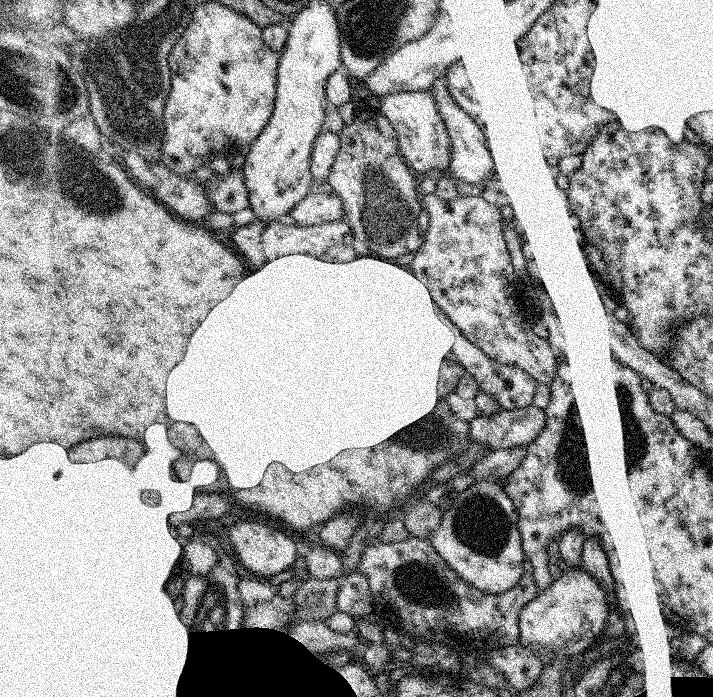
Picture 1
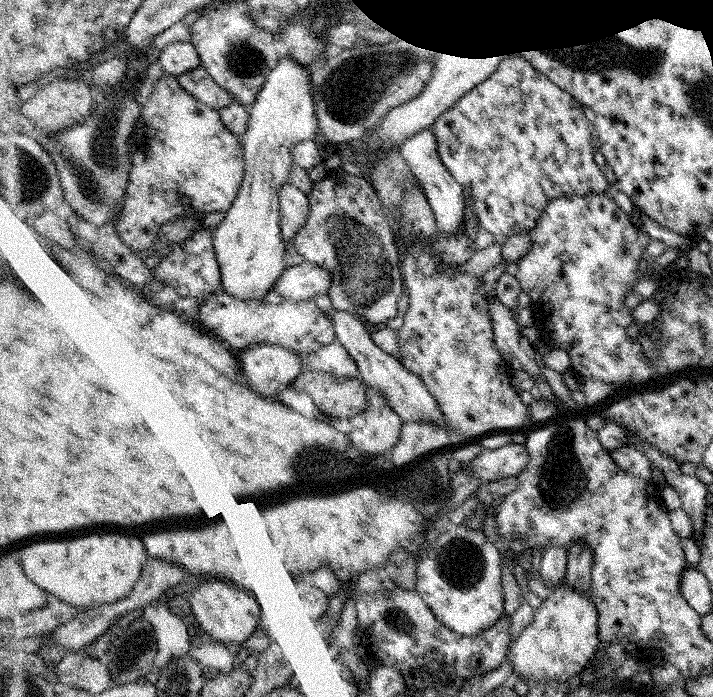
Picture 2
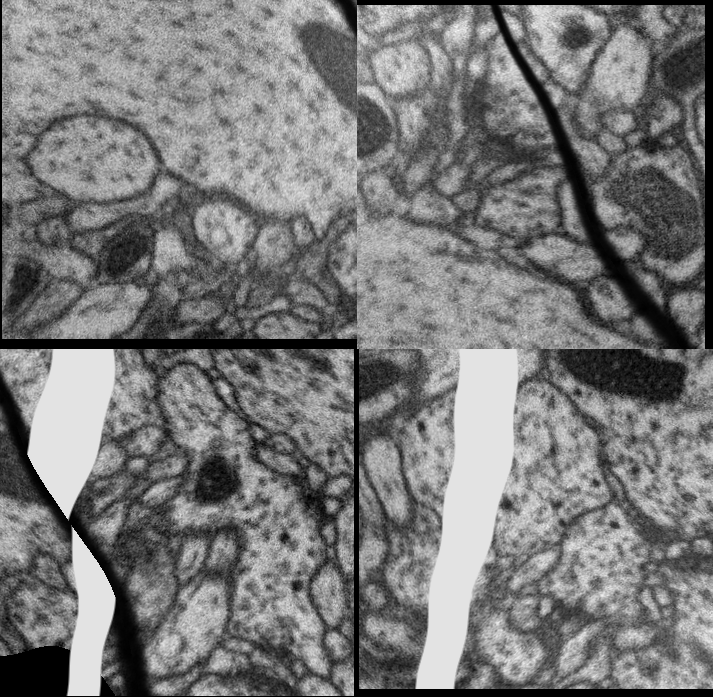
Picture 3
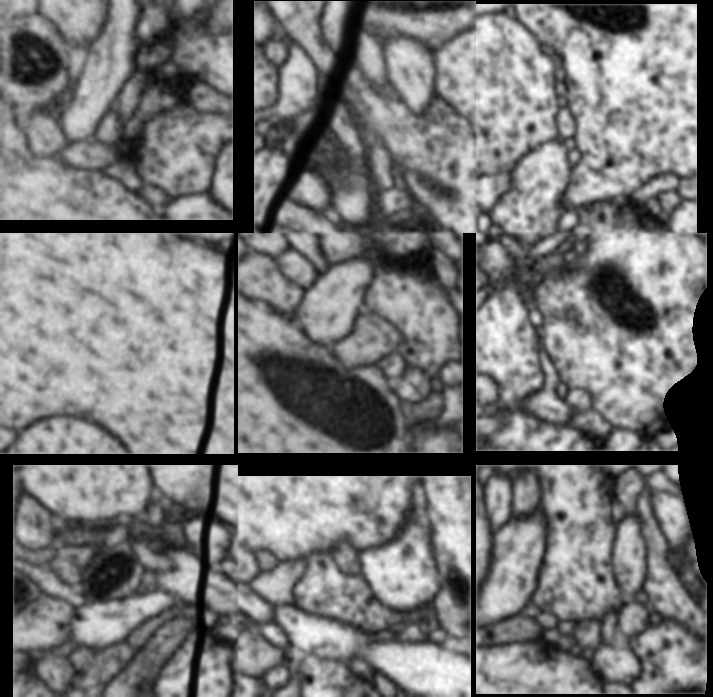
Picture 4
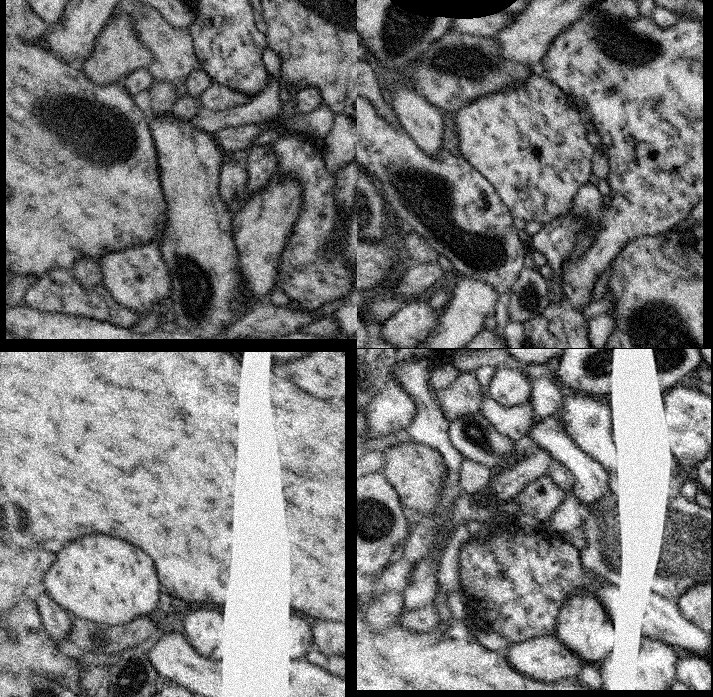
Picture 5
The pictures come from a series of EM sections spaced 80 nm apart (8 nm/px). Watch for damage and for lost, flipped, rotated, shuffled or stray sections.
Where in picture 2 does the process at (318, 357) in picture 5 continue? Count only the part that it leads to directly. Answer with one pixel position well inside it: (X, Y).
(344, 398)

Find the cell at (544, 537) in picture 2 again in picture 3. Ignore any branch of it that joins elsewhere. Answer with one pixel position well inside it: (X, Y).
(281, 518)

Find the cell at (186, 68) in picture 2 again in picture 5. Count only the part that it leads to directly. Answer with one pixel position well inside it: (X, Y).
(512, 388)

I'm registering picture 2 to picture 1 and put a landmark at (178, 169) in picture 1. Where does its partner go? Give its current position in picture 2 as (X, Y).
(145, 248)

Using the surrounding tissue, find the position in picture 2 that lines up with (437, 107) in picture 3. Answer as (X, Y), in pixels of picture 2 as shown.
(109, 152)

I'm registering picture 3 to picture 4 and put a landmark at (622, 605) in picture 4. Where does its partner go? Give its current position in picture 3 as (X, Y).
(320, 633)

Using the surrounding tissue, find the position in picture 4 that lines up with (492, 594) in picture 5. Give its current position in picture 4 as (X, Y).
(148, 148)

